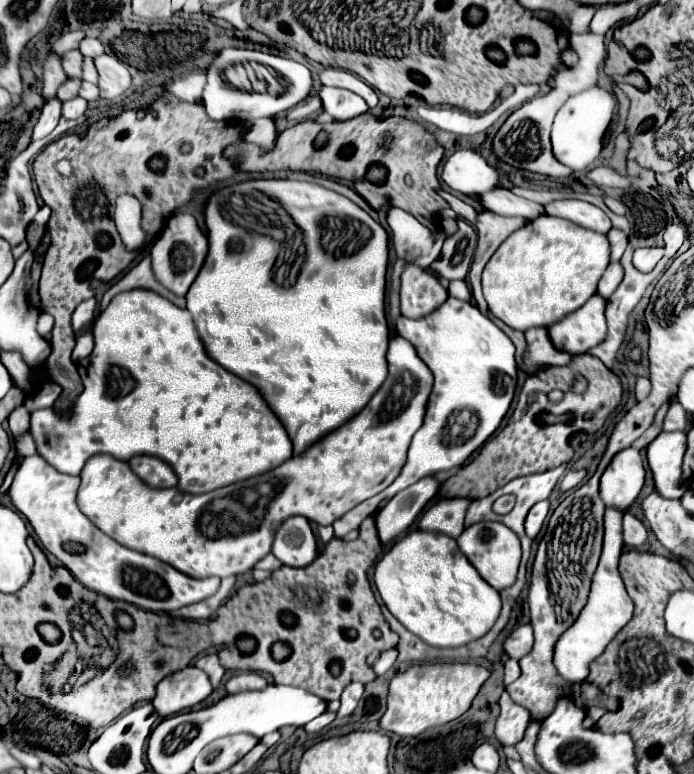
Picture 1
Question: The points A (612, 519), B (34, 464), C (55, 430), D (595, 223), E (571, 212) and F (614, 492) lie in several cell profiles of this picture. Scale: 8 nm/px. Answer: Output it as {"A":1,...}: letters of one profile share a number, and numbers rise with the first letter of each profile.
{"A":1,"B":2,"C":3,"D":4,"E":4,"F":5}

